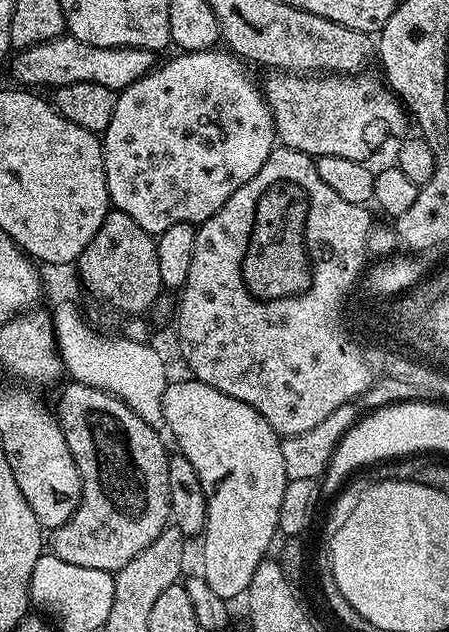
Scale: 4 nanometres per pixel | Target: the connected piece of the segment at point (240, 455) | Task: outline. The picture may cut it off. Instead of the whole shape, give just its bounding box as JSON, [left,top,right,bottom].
[160,379,289,602]

